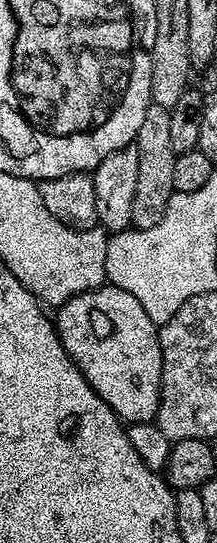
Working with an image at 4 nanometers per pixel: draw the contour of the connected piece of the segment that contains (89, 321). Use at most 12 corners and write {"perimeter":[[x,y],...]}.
{"perimeter":[[112,284],[59,307],[63,348],[122,423],[156,419],[159,326]]}

